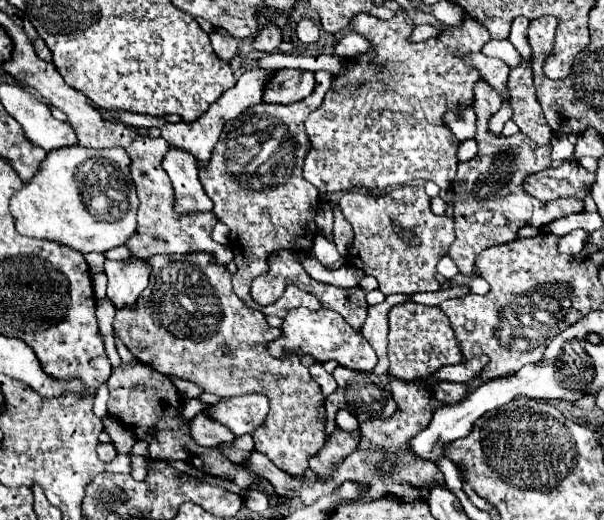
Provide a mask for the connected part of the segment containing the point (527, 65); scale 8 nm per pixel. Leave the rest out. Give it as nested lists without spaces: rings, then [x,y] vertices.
[[[533,57],[521,59],[521,63],[509,71],[507,97],[519,131],[539,145],[549,145],[551,127],[541,113],[541,105],[537,103],[533,87]]]

